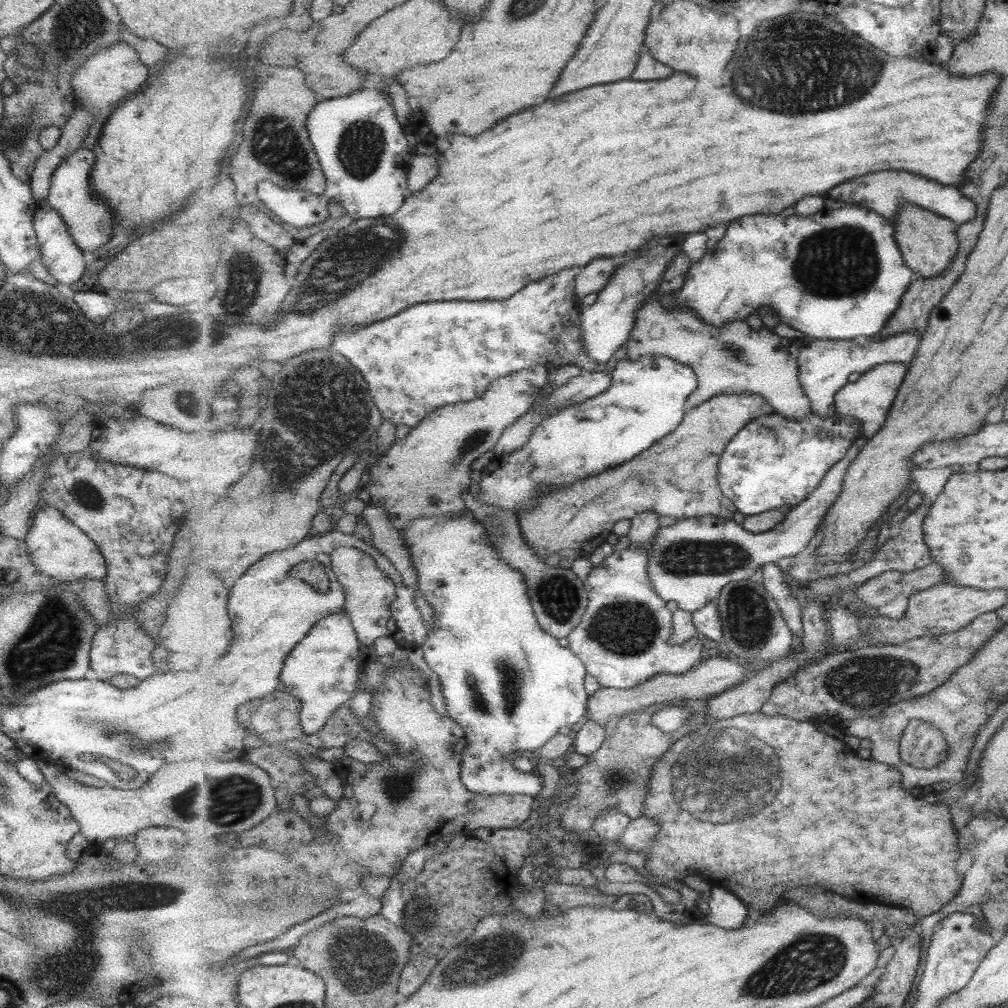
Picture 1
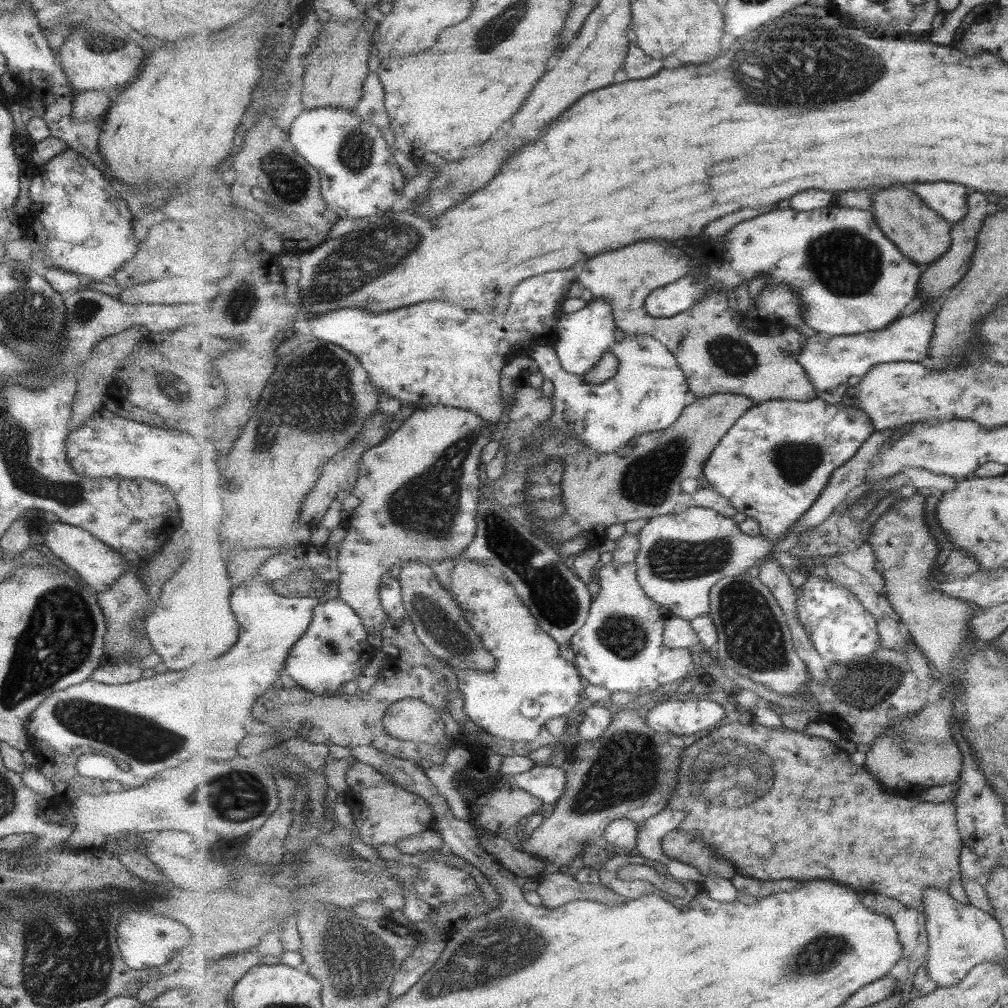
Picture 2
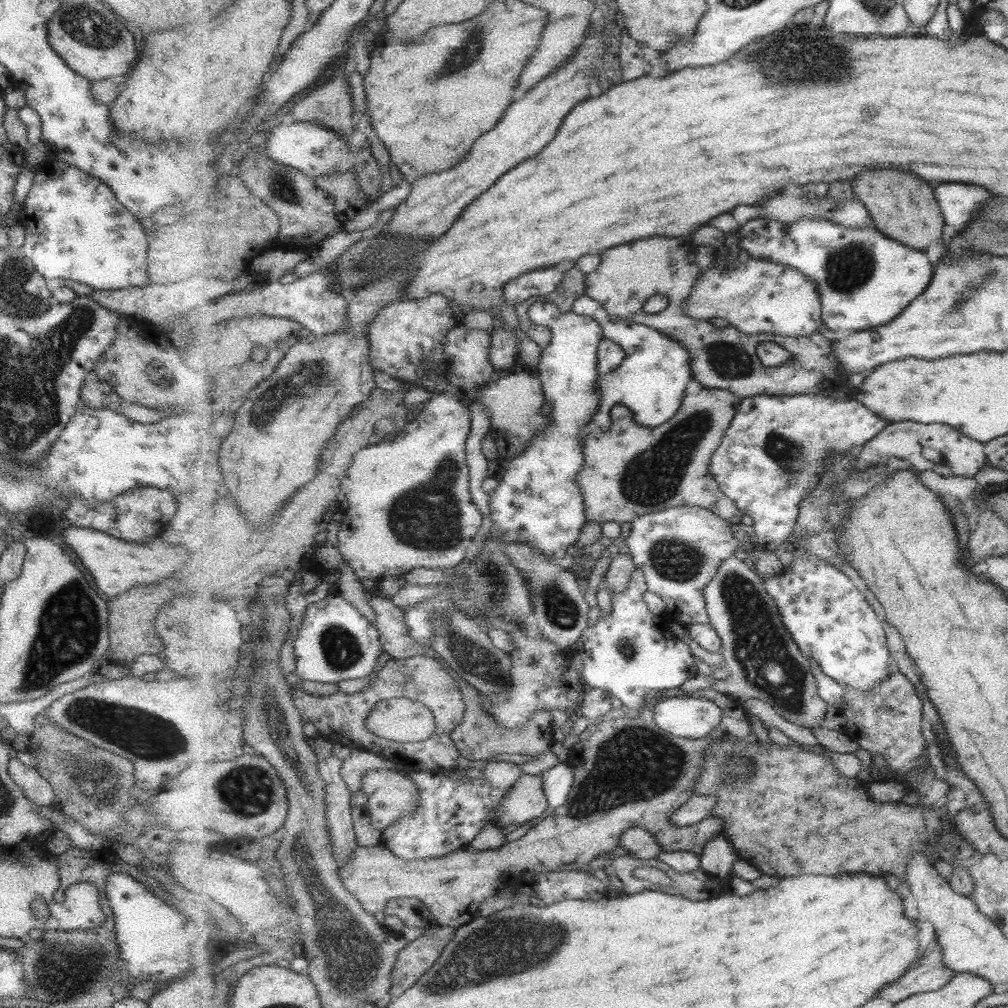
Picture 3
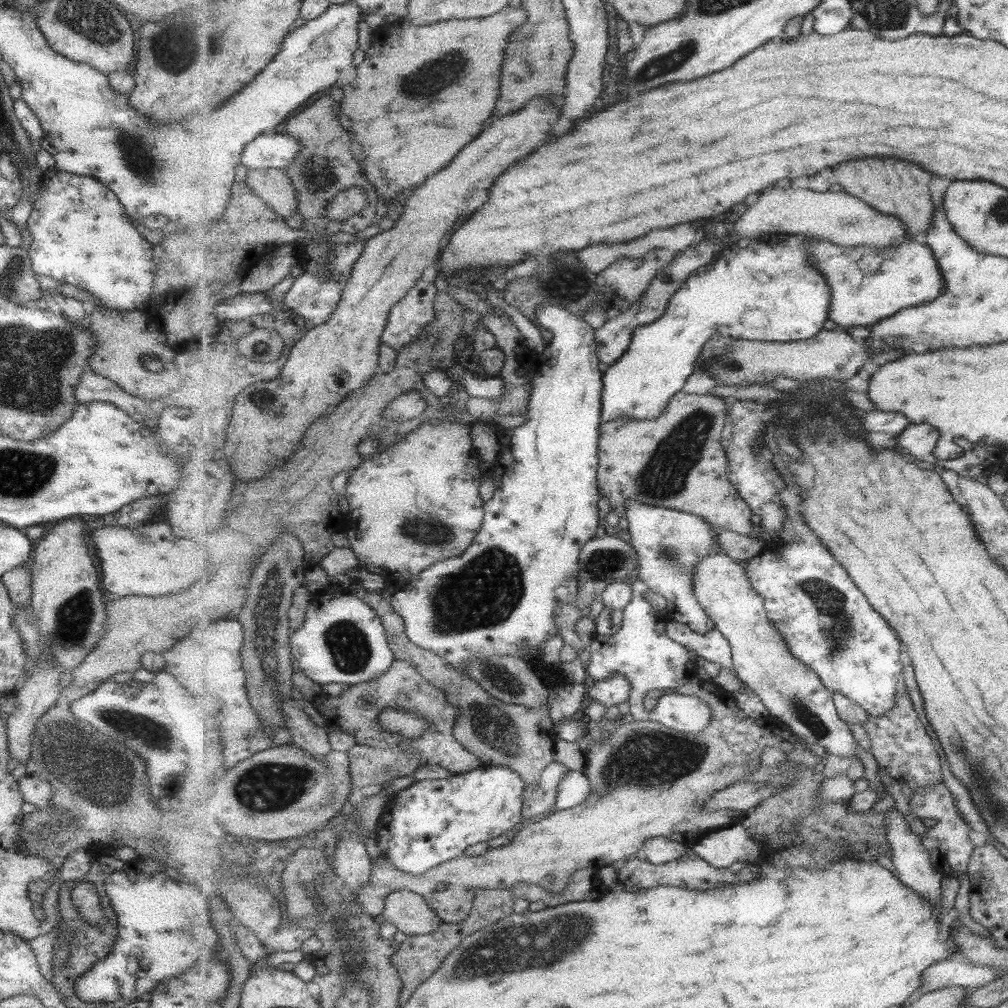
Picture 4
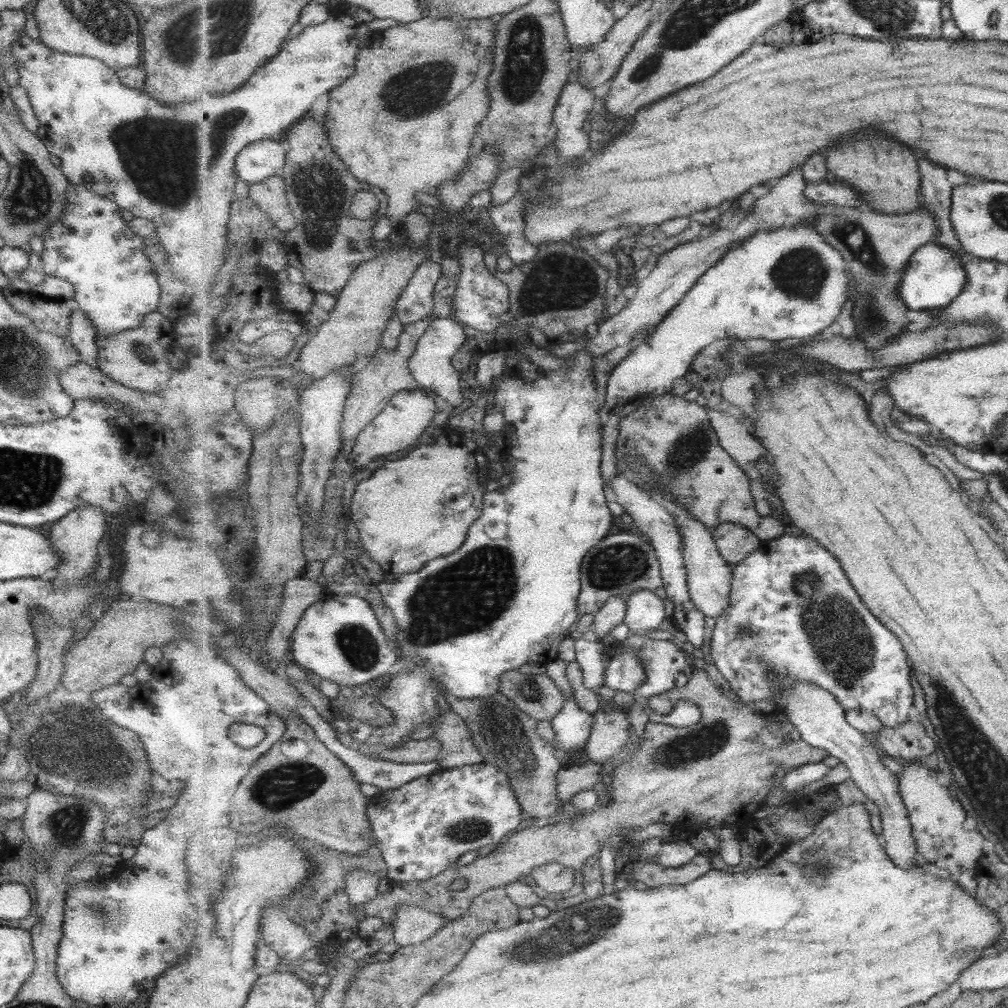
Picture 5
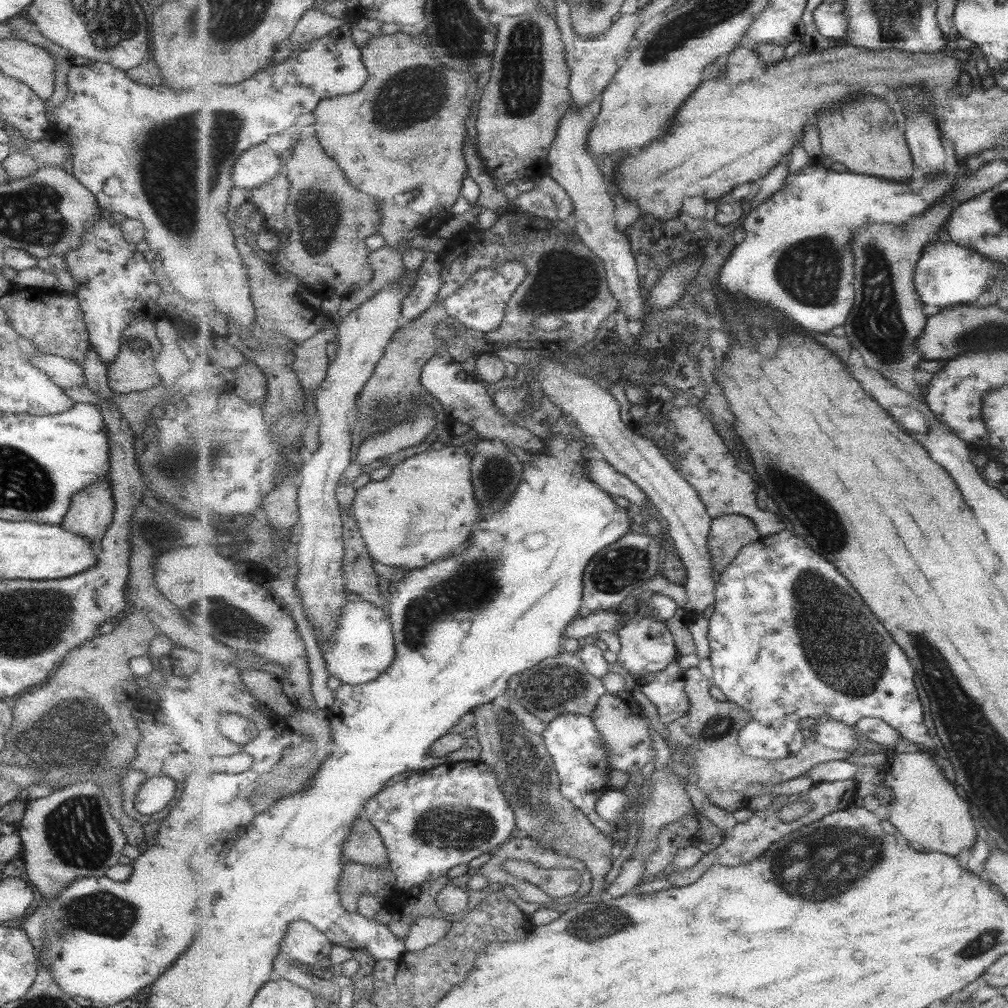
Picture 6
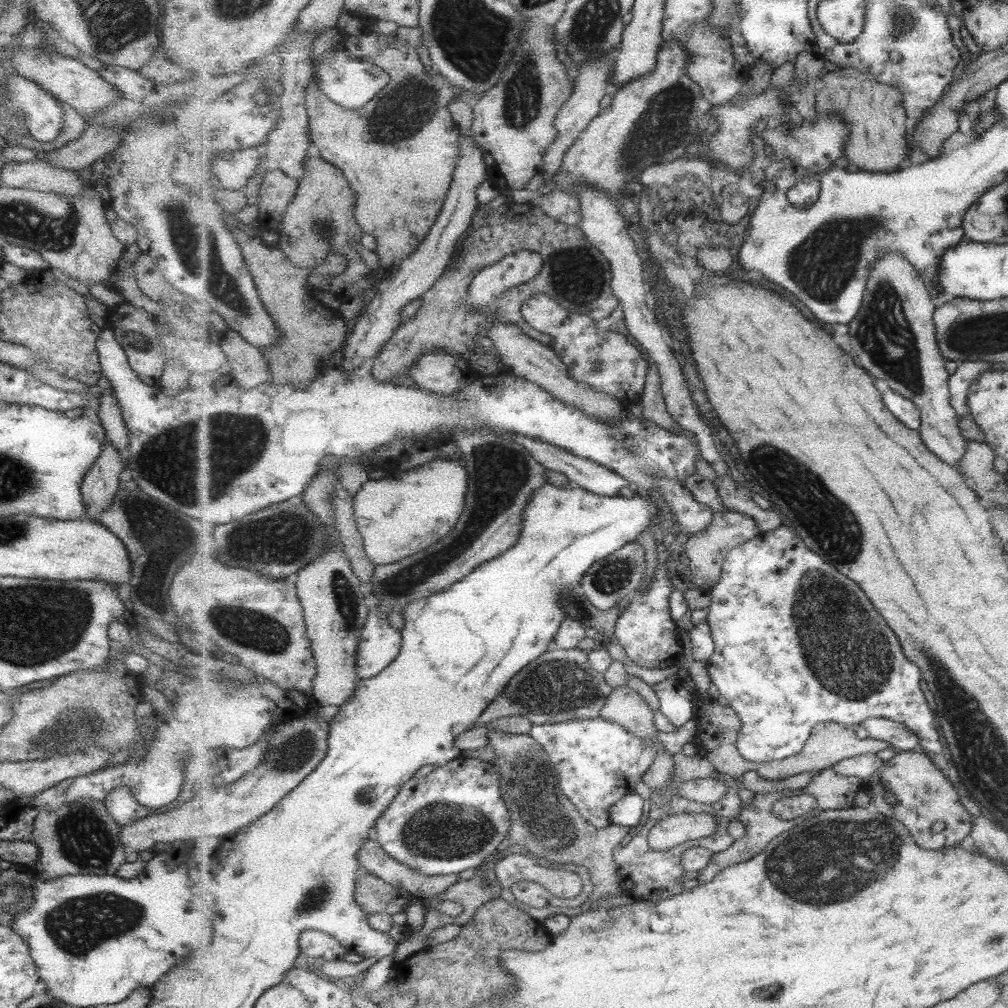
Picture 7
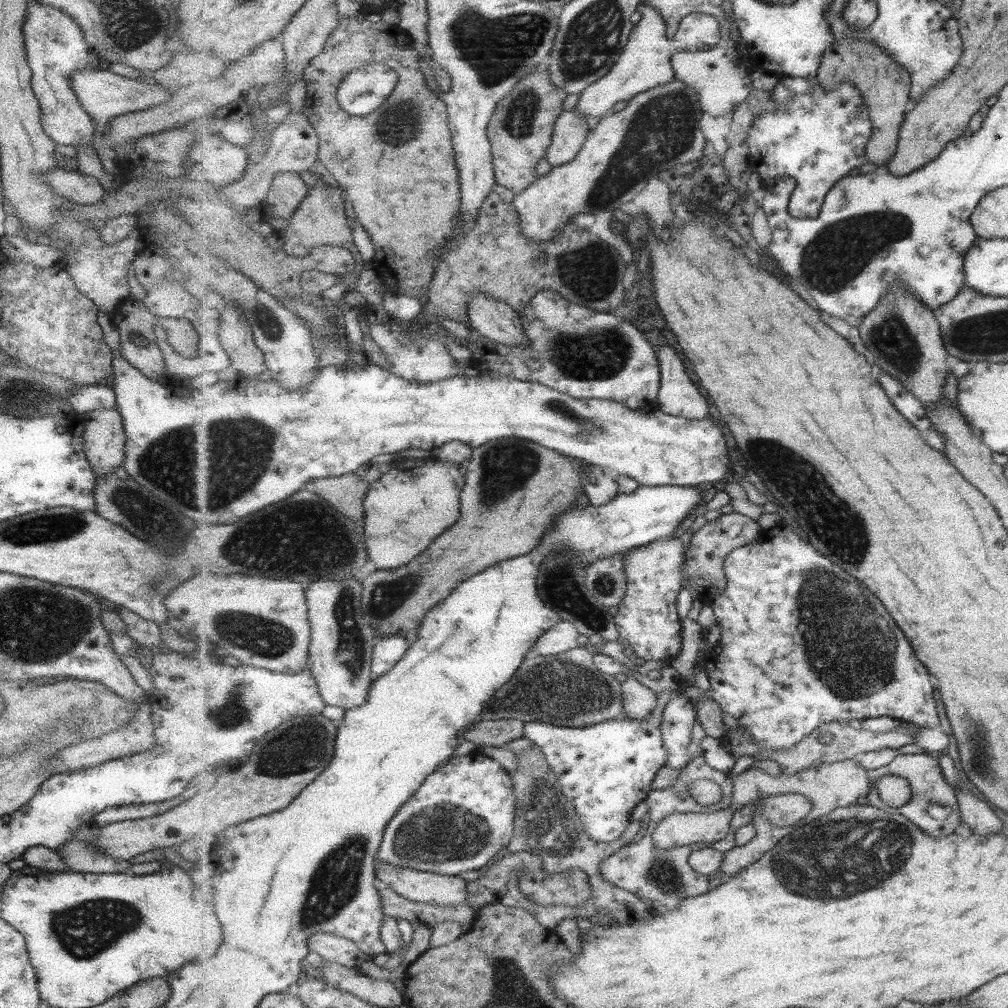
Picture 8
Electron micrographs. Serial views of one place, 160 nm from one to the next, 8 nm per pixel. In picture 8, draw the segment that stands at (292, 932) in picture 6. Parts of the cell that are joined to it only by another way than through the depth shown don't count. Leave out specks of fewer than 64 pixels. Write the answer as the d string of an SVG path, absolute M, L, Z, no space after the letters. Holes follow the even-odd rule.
M328 932L313 934L308 942L310 952L316 952L329 962L339 963L349 968L359 968L363 962L373 960L375 954L363 952L359 945L348 938Z

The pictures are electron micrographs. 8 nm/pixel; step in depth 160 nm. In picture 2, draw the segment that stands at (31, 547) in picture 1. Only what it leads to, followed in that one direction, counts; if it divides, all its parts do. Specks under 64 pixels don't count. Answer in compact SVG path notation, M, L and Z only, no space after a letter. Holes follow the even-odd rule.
M56 521L49 523L47 532L43 536L43 546L51 552L55 558L58 558L67 567L70 573L78 579L83 586L88 585L89 588L98 593L109 590L109 586L115 582L117 576L121 576L129 565L123 561L121 555L111 552L108 546L105 546L100 540L91 536L86 530L69 526L69 524Z

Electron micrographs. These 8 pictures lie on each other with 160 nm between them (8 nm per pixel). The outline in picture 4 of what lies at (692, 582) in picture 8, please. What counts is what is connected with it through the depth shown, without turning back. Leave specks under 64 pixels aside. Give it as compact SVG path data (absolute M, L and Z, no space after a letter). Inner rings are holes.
M720 530L718 533L721 552L727 553L735 561L749 562L762 552L766 541L739 534L732 530Z

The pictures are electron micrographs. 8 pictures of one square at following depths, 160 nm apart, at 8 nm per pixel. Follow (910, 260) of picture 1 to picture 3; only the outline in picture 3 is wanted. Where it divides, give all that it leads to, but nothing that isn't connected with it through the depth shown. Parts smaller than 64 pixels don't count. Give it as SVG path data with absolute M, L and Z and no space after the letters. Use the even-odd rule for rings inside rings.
M899 170L861 172L861 176L855 180L854 192L866 204L874 226L893 240L923 251L933 242L941 240L946 222L936 192L919 176Z

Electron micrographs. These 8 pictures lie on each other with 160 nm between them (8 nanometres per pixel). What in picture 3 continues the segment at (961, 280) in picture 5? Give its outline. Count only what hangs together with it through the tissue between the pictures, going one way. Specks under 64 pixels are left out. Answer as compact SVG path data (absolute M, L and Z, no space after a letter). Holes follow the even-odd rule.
M753 220L736 231L742 255L786 264L805 273L813 281L821 295L822 318L831 330L866 331L892 322L919 295L922 295L936 274L936 265L929 263L923 250L893 240L876 227L845 228L827 220L799 220L784 223L777 220Z

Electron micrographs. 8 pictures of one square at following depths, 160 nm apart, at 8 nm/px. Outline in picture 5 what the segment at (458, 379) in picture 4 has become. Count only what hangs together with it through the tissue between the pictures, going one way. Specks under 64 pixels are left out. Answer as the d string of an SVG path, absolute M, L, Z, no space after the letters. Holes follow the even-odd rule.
M577 352L564 367L555 371L546 371L545 376L538 376L532 381L524 381L516 375L497 385L494 394L495 404L504 415L505 429L509 428L509 434L515 436L515 444L502 458L507 462L509 473L501 480L501 486L495 490L495 493L487 493L484 497L483 515L472 524L468 539L457 554L431 560L419 572L399 576L387 574L385 580L381 580L377 584L386 605L391 608L399 624L399 633L395 637L398 640L399 650L401 650L399 652L401 659L418 667L419 672L414 673L399 669L393 674L394 677L390 682L386 684L383 693L379 695L379 702L395 713L396 721L391 726L372 726L372 724L366 724L366 722L361 722L356 718L348 720L351 728L349 734L358 740L362 746L369 744L369 747L371 745L383 745L387 748L393 748L404 745L412 741L409 740L409 734L413 730L429 726L435 717L442 713L447 694L457 696L457 698L465 698L465 700L493 696L493 694L500 693L500 678L505 672L521 668L523 663L537 662L537 664L547 665L558 658L561 644L569 637L581 617L578 611L578 602L582 590L581 564L587 553L609 534L609 530L613 526L614 516L607 506L605 482L601 476L601 456L603 456L603 438L601 435L605 418L602 411L604 406L599 404L599 398L597 398L597 384L591 370L593 368L592 357L588 352Z

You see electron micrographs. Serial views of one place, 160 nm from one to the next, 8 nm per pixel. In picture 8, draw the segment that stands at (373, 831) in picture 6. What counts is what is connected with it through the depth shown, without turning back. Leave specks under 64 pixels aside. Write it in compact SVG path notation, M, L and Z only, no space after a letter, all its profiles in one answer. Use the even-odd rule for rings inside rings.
M381 859L376 860L376 875L380 883L391 887L395 892L412 901L424 902L439 906L469 905L477 914L487 904L470 904L468 902L468 882L459 876L442 875L436 872L425 872L414 868L387 864Z

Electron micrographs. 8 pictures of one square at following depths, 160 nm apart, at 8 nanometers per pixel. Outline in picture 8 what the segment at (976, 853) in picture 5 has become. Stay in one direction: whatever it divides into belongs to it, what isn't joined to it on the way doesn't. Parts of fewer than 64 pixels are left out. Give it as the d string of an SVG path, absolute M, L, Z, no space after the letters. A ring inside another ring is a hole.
M900 754L887 764L887 766L868 770L868 779L873 783L887 775L902 776L909 780L909 784L913 790L911 800L902 807L894 808L881 800L877 790L871 790L867 798L874 807L884 809L885 812L901 813L903 816L909 817L909 820L912 820L921 830L924 830L931 837L935 837L935 839L943 839L949 835L953 835L953 832L961 826L962 814L960 804L958 803L958 792L953 785L949 785L949 782L945 780L945 776L941 772L941 766L939 766L938 754ZM936 802L941 805L950 806L951 810L946 819L937 820L937 818L933 818L929 814L929 806Z

